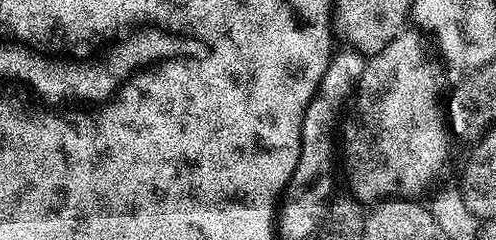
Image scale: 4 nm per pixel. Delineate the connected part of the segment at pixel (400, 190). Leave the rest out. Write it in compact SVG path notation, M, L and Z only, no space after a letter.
M405 29L405 31L402 32L398 37L394 37L394 41L390 41L390 45L386 45L386 49L382 49L376 55L371 56L371 58L367 60L367 63L365 65L365 71L362 73L361 79L358 81L356 85L356 90L354 94L354 103L356 101L356 112L354 112L353 115L349 117L348 124L346 124L345 127L343 124L343 127L342 127L342 133L344 129L344 171L346 174L348 174L349 189L347 190L350 192L350 195L353 199L356 199L357 202L363 205L377 205L379 203L383 203L384 200L390 200L390 199L419 200L421 198L420 194L422 194L423 191L426 190L427 187L430 186L431 183L434 182L435 179L439 177L440 170L442 170L443 167L446 166L448 163L448 135L450 136L450 124L446 118L445 104L442 102L442 100L445 98L445 95L446 95L446 87L444 91L444 69L446 69L446 67L445 67L445 64L441 62L441 60L437 58L435 54L433 54L434 56L432 56L431 53L428 52L428 43L430 47L429 36L425 34L424 31L420 29Z

